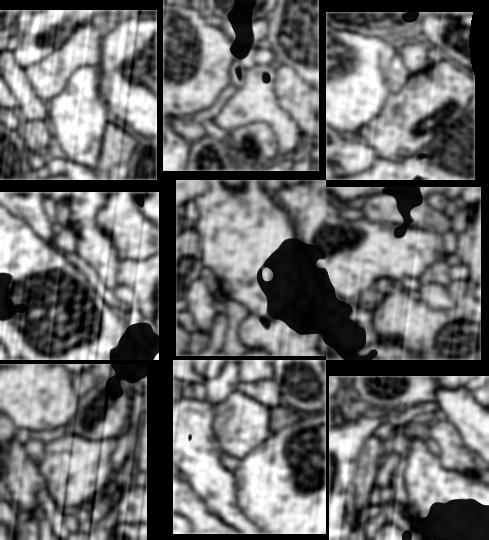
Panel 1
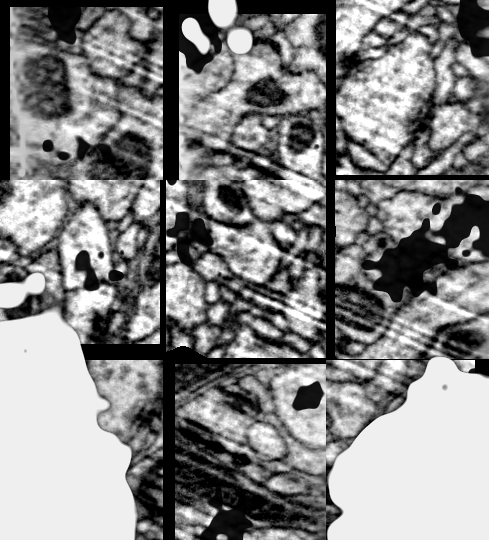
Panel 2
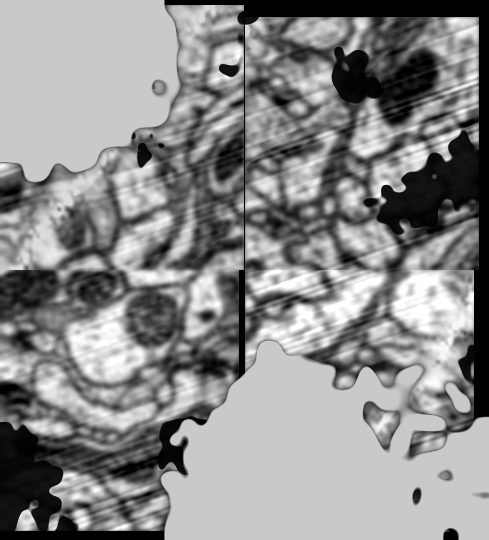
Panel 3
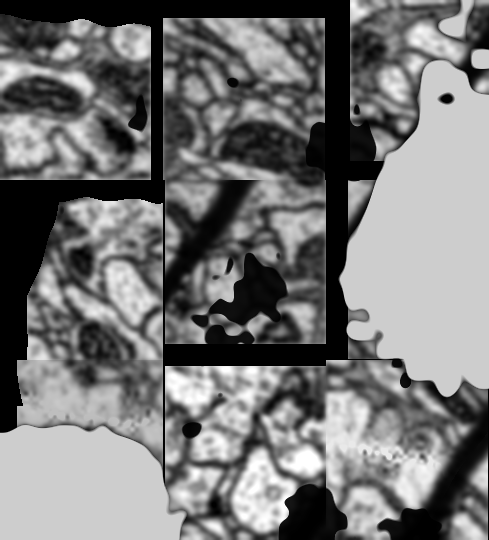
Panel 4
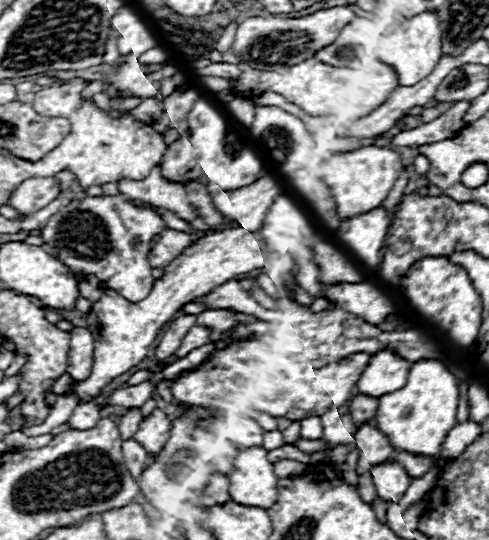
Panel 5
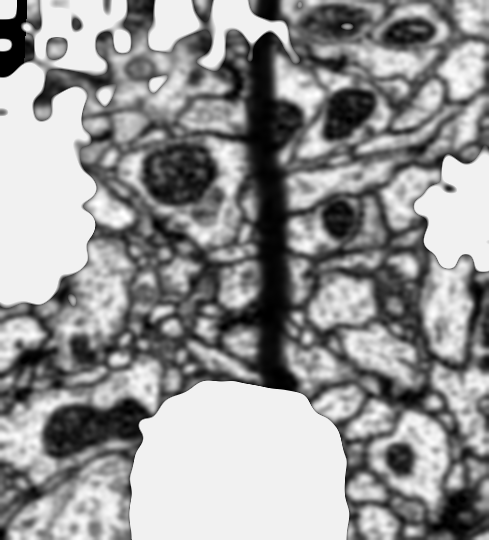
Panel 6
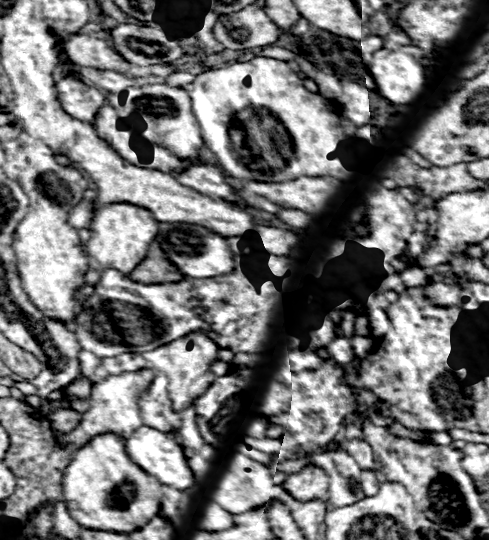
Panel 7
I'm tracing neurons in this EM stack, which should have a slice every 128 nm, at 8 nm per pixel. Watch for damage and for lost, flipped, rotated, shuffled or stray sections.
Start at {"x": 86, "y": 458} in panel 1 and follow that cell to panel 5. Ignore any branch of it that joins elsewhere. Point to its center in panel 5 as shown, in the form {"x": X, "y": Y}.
{"x": 389, "y": 481}

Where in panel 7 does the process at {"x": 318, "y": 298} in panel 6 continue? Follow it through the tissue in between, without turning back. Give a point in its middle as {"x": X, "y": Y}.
{"x": 186, "y": 364}

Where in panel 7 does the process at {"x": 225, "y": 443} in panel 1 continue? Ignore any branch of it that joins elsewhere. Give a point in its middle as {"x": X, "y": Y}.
{"x": 242, "y": 483}

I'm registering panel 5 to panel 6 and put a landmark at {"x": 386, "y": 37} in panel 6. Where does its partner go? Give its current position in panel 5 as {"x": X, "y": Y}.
{"x": 315, "y": 61}

